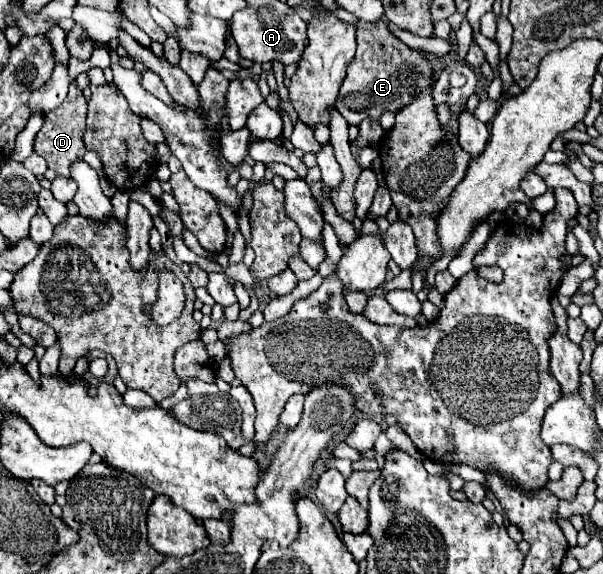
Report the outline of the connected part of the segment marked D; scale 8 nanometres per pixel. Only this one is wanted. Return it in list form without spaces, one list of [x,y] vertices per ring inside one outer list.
[[[73,82],[69,86],[69,94],[67,94],[65,102],[59,108],[55,108],[53,112],[49,112],[49,116],[45,116],[45,122],[43,122],[41,130],[35,136],[35,144],[33,144],[35,154],[45,158],[47,166],[51,170],[55,170],[57,176],[67,178],[69,170],[71,170],[71,164],[85,156],[85,146],[83,146],[85,116],[87,116],[87,100],[83,96],[83,90]]]

